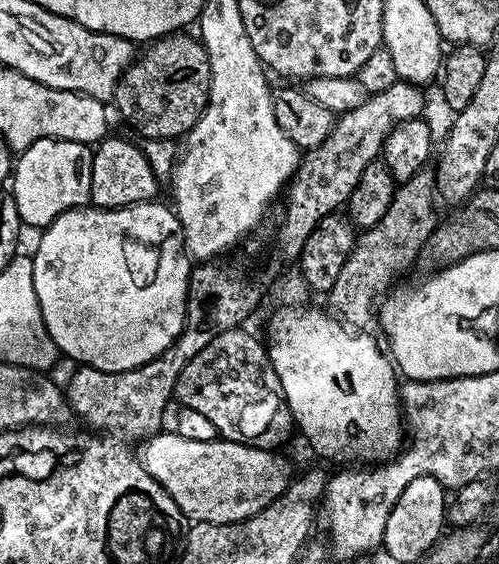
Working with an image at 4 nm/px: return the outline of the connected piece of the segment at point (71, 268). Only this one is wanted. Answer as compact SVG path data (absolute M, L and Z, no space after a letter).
M159 203L130 204L124 208L96 208L94 206L70 208L68 212L60 214L53 223L38 233L39 245L36 246L31 256L33 290L37 290L37 302L49 338L53 338L56 348L64 357L68 356L69 359L76 360L74 362L76 365L106 372L133 370L149 362L155 356L160 356L183 333L187 318L187 280L191 277L193 264L185 251L183 229L179 227L179 219L175 217L174 211L168 205L167 209L165 205Z

